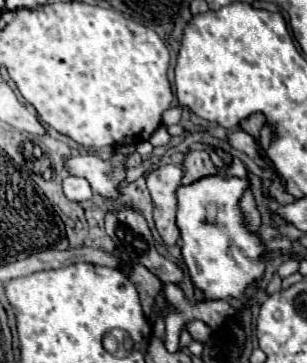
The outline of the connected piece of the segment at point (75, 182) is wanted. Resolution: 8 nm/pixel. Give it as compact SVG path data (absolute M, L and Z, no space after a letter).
M68 175L64 179L64 195L70 199L70 201L86 201L92 197L92 189L90 185L86 183L86 179L80 179L80 177L72 177Z

